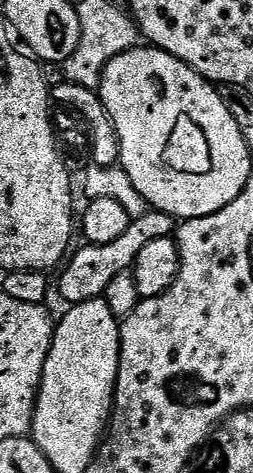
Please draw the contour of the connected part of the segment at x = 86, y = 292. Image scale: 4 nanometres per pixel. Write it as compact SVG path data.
M145 211L133 219L130 227L126 227L124 234L118 239L114 239L114 243L85 244L74 255L72 261L63 266L63 269L65 268L64 274L60 277L61 295L68 300L69 306L103 298L106 287L110 287L110 279L115 279L117 275L129 272L135 266L138 255L142 255L142 247L146 247L146 243L154 243L154 239L172 237L177 228L177 218L170 216L170 214Z

